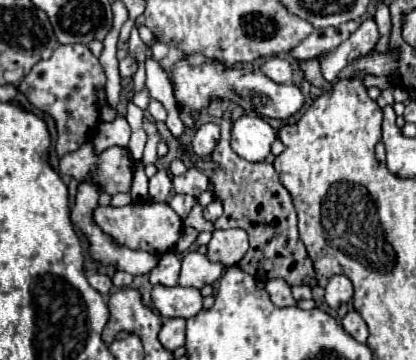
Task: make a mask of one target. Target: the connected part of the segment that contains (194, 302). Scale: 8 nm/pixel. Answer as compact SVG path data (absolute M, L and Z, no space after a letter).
M160 287L152 289L154 307L162 317L182 317L190 319L202 309L202 295L194 287Z

